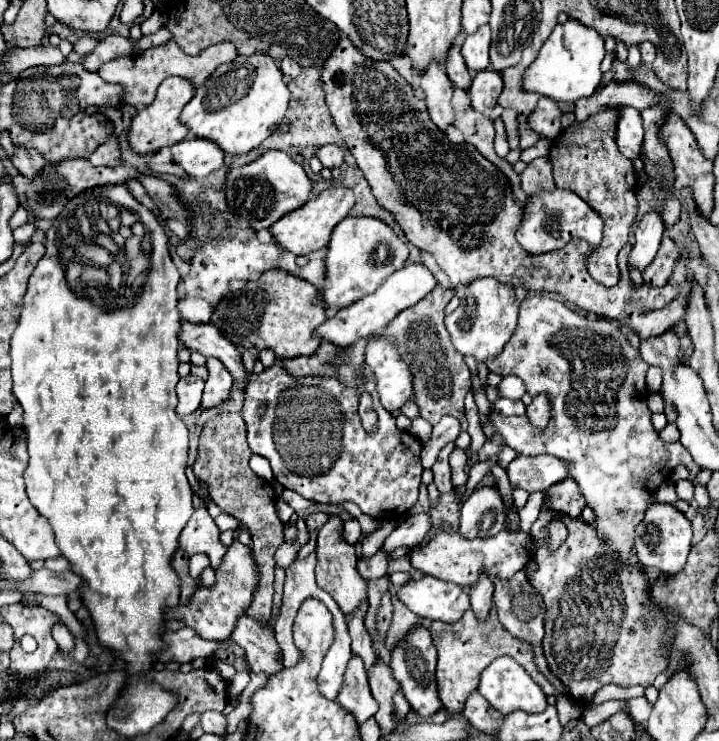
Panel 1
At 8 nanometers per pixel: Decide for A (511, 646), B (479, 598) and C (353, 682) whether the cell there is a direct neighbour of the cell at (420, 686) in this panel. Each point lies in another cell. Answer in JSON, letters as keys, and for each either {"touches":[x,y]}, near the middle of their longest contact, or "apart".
{"A":{"touches":[437,688]},"B":"apart","C":"apart"}

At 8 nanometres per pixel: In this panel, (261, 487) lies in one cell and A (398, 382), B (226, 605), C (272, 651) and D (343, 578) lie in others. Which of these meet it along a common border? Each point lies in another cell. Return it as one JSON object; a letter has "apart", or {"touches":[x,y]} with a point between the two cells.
{"A":"apart","B":{"touches":[257,581]},"C":{"touches":[257,617]},"D":"apart"}

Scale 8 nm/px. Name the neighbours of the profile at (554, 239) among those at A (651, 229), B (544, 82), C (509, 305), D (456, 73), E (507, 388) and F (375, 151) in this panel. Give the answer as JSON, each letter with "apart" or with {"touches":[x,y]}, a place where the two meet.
{"A":"apart","B":"apart","C":"apart","D":"apart","E":"apart","F":{"touches":[544,252]}}

